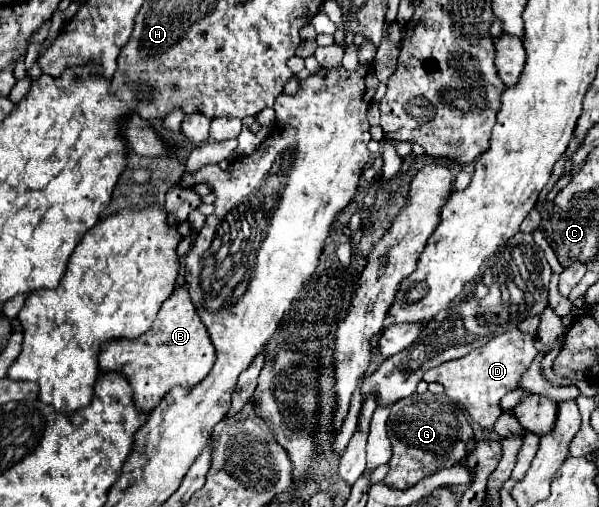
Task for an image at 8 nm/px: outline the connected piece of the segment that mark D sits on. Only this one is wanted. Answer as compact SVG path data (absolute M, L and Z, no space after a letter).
M511 329L499 337L493 337L489 343L481 345L461 359L433 367L425 373L425 381L441 383L445 387L445 393L457 405L461 405L461 409L465 409L475 423L479 423L481 427L493 427L493 423L501 415L501 397L519 387L523 373L531 367L537 353L539 351L535 349L535 335L525 335L519 329Z

